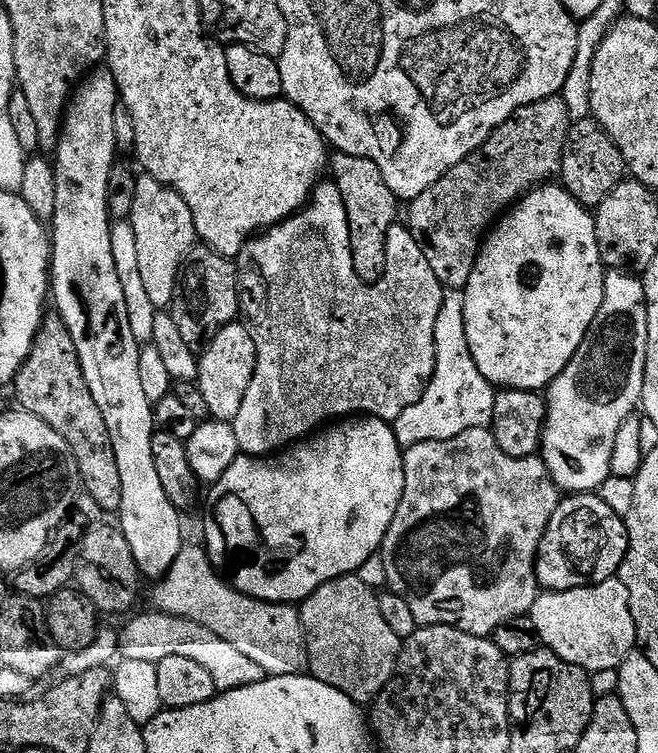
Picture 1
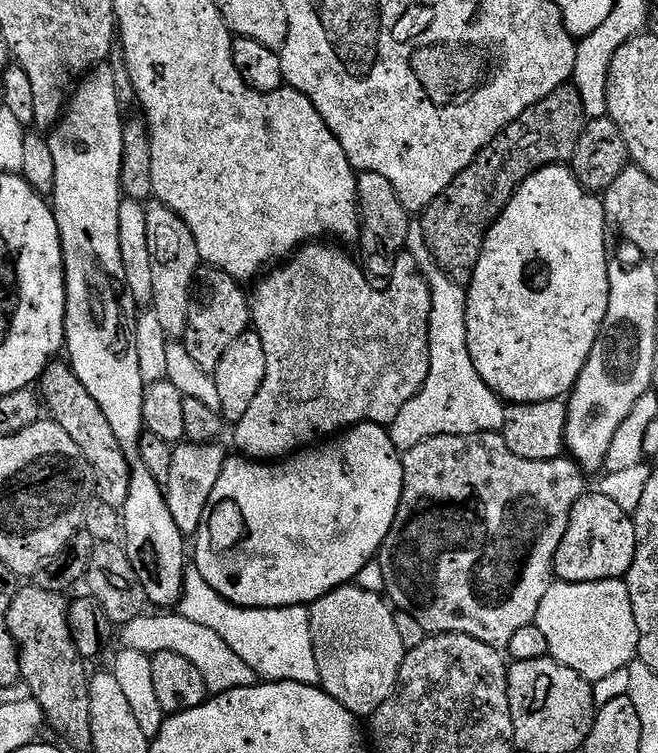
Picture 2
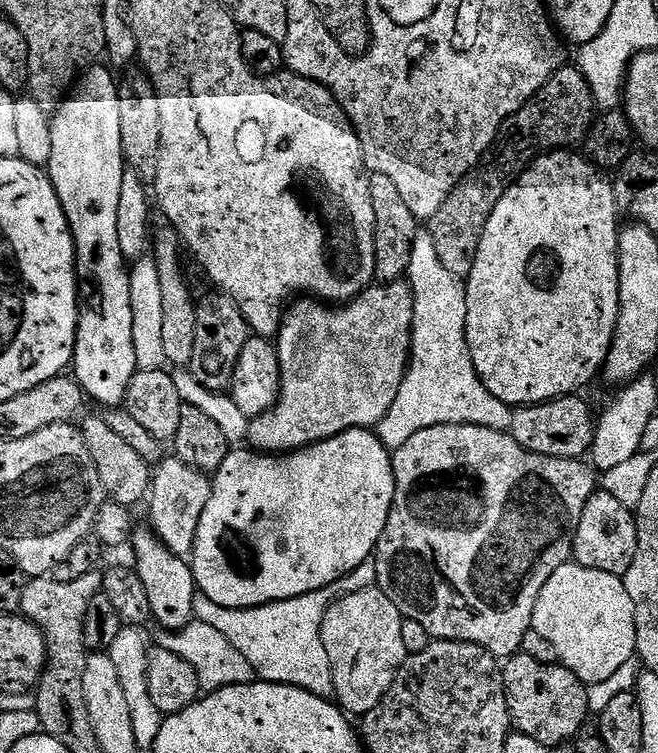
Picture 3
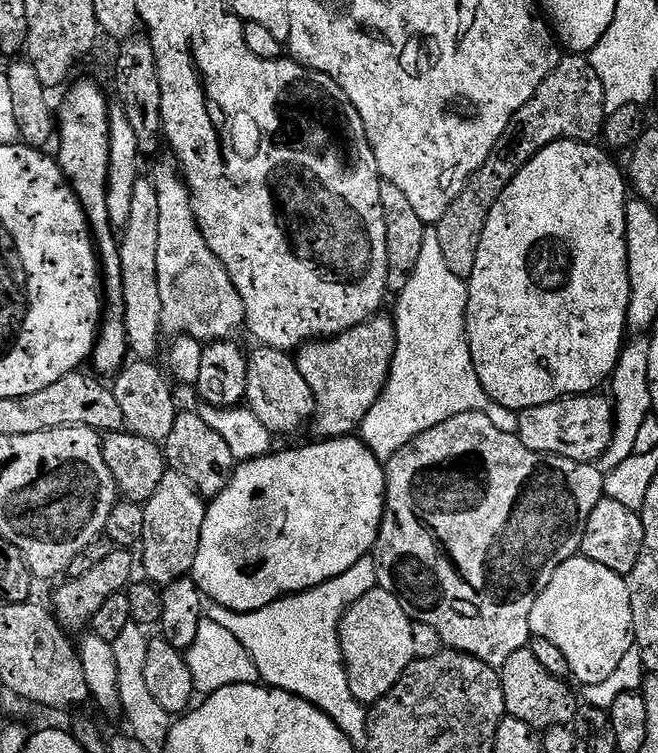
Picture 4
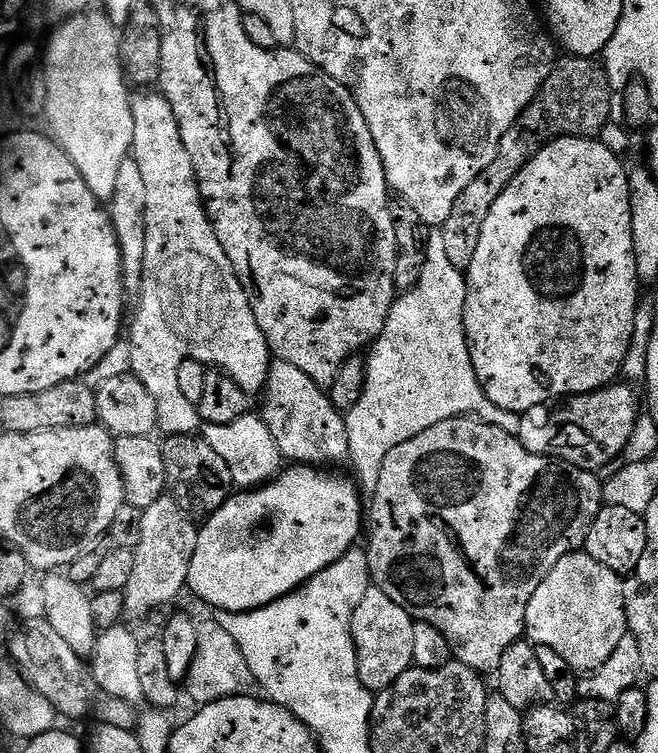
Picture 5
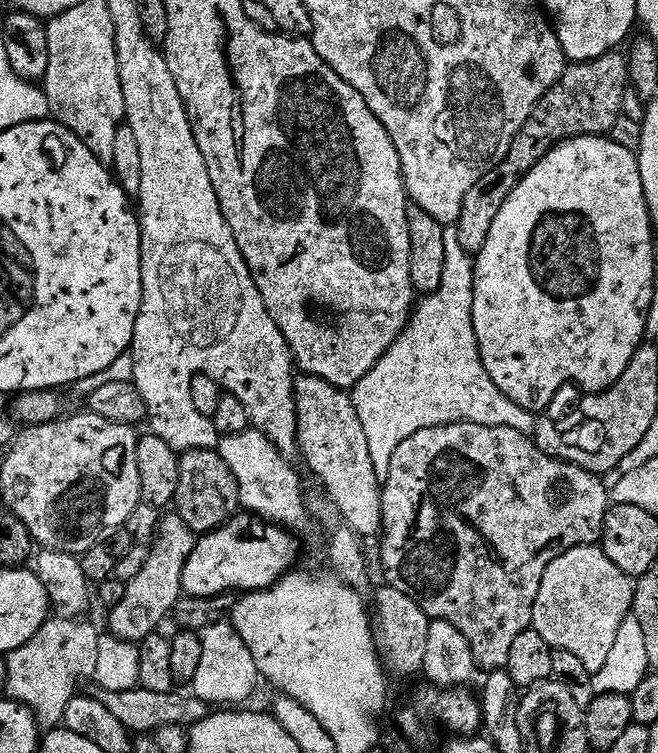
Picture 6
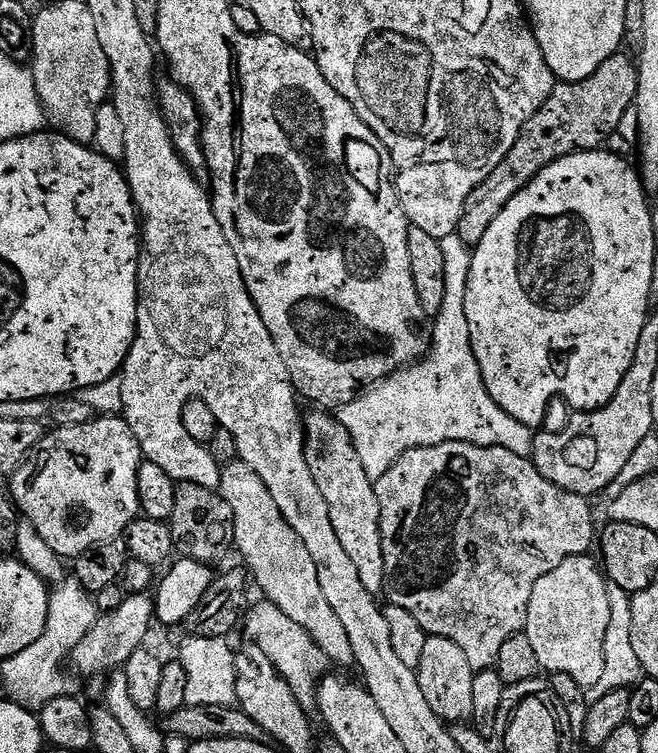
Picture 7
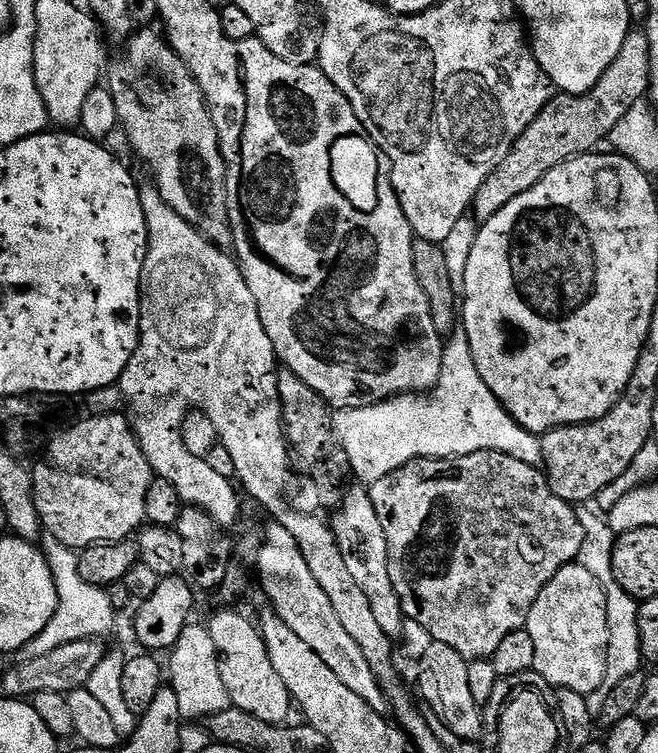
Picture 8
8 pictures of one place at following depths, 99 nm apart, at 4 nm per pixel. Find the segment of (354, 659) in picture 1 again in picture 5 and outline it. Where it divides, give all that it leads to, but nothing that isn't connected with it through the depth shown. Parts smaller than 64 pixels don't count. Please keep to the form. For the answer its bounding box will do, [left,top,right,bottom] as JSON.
[352,586,417,694]

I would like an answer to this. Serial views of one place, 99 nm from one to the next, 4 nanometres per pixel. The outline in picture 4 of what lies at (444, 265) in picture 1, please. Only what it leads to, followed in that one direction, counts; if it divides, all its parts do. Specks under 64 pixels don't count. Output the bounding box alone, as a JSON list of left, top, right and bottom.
[435,54,606,282]

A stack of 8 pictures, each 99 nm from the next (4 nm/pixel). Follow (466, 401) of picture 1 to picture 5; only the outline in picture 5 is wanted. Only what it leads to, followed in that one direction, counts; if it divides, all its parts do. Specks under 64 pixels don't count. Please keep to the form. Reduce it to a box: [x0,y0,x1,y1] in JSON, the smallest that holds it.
[345,230,519,496]

